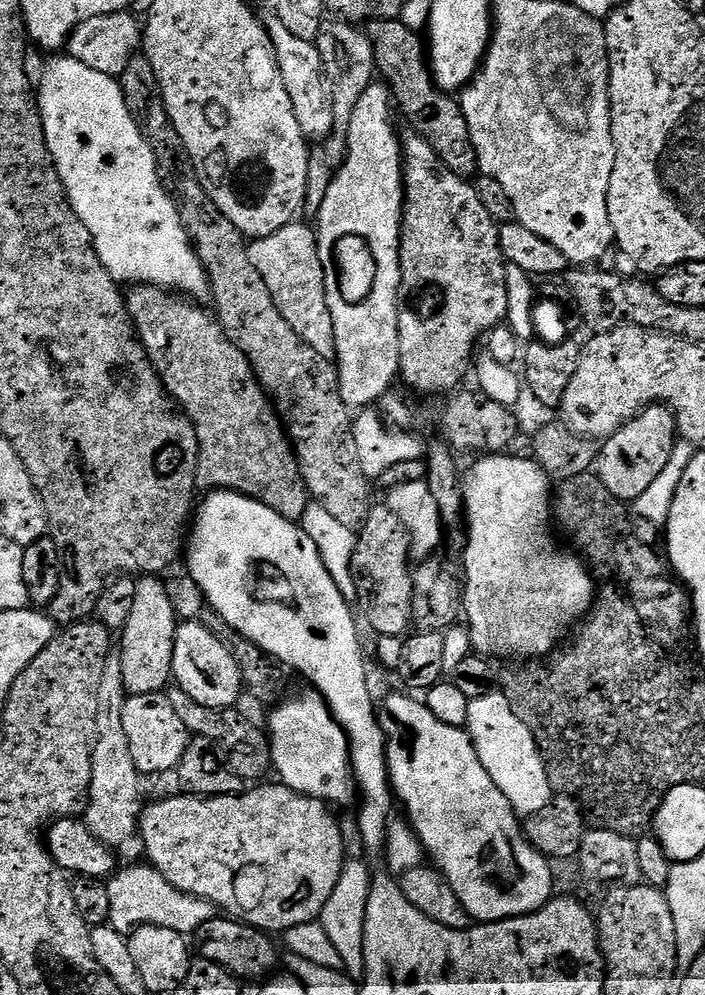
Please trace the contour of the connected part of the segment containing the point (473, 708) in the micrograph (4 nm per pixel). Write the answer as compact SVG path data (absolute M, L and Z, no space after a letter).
M503 691L491 692L469 703L466 731L474 742L482 766L486 766L486 774L494 778L494 786L505 790L517 788L520 791L518 812L521 817L527 818L542 810L542 806L552 800L554 793L544 769L544 759L540 757L530 730L520 721L518 714L514 714Z

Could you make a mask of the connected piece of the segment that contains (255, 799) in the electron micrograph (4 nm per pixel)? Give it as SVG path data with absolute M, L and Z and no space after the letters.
M279 782L264 784L261 788L251 788L235 796L202 797L179 794L180 796L172 796L169 800L160 800L157 804L149 803L140 813L138 836L139 839L144 839L144 852L148 855L147 863L158 869L178 890L209 900L221 913L229 912L232 915L229 917L239 918L252 928L259 928L260 931L269 934L283 934L294 926L302 926L302 922L319 921L320 912L326 906L326 902L330 902L330 894L334 894L334 886L338 886L338 878L342 878L342 870L346 863L344 832L340 829L339 822L328 813L329 805L323 800L303 796L302 793L290 790Z

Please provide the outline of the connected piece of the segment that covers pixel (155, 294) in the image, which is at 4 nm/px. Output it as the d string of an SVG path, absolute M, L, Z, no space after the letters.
M136 286L127 293L128 314L140 337L140 343L148 352L148 358L156 365L156 372L169 393L185 415L192 419L200 443L200 461L196 482L204 490L241 492L251 500L270 506L282 518L303 521L310 497L308 487L300 473L296 452L288 438L283 420L267 392L264 391L252 363L227 337L219 319L211 311L203 312L199 303L185 298L172 290L151 286Z

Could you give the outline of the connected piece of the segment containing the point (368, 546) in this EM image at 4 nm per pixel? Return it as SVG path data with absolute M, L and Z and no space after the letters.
M380 502L380 505L378 504L379 503L377 503L375 506L369 507L368 517L364 519L363 524L361 524L358 529L356 549L354 550L354 558L352 559L352 572L356 575L356 600L358 601L358 608L360 604L361 610L364 611L364 613L362 613L363 619L366 619L370 622L370 626L375 630L377 637L403 637L405 633L409 631L407 628L410 628L410 625L412 624L412 574L414 568L410 563L410 545L408 543L408 531L406 530L404 523L402 523L402 521L398 518L398 514L394 510L390 510L387 506L387 503Z

